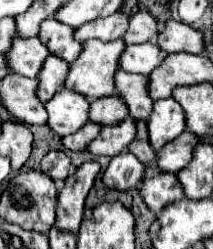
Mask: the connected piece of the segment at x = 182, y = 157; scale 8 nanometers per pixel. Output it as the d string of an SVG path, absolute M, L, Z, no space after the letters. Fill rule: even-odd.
M185 130L183 134L179 134L179 138L175 138L175 142L167 142L167 146L163 146L163 150L155 152L157 160L155 166L147 166L149 170L163 170L163 172L179 172L183 166L187 166L191 162L191 154L193 148L197 144L197 136L191 134L189 130Z

